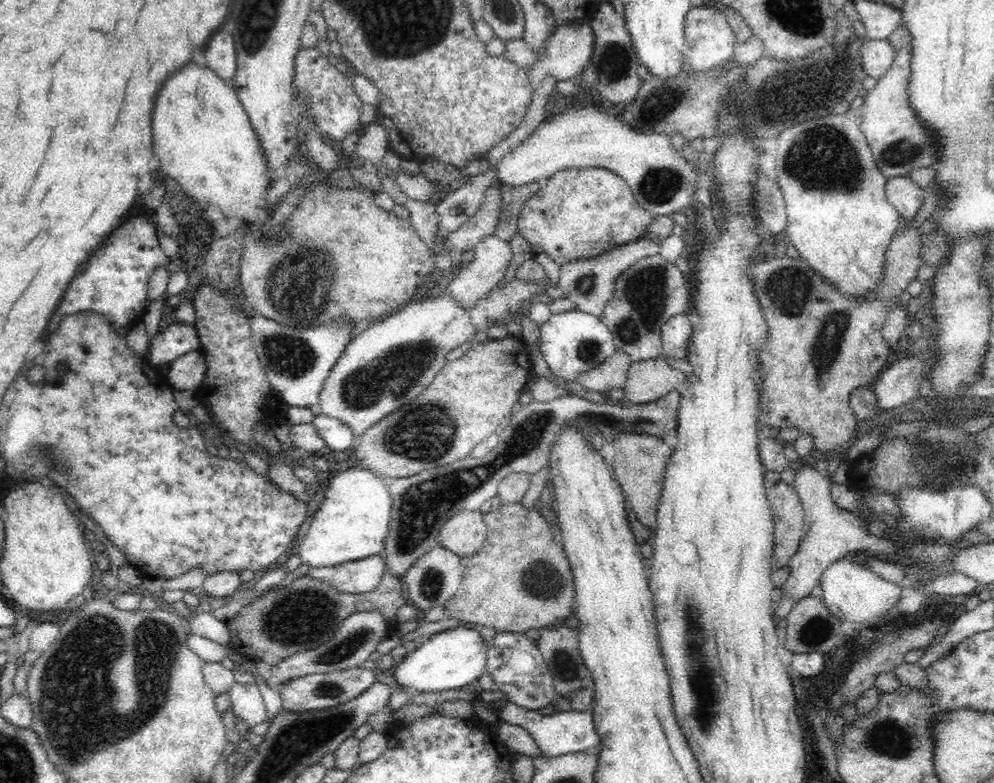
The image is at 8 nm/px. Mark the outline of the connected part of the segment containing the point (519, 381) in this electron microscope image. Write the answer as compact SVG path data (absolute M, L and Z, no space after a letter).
M514 332L504 339L487 339L482 343L472 339L468 343L470 349L461 358L447 363L434 374L432 382L411 403L387 414L359 438L356 439L352 429L344 422L324 414L315 416L313 420L318 435L334 452L354 447L358 463L387 481L408 478L423 470L446 466L468 457L477 444L500 431L503 420L511 414L514 404L520 402L520 395L530 384L533 373L527 344Z

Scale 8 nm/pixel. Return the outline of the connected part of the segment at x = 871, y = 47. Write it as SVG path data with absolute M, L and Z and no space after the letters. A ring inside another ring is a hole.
M866 40L860 48L862 71L878 80L892 66L895 53L886 40Z

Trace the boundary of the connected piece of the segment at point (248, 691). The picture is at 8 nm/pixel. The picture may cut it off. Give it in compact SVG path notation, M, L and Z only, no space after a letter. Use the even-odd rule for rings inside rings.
M234 683L229 689L229 702L236 721L244 723L248 729L269 720L266 707L255 684Z

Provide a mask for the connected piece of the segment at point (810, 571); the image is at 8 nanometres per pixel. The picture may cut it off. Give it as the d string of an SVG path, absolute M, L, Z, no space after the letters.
M813 465L804 466L795 471L793 486L805 514L805 525L798 550L788 564L789 576L781 588L781 599L773 609L773 613L781 619L788 616L792 607L801 598L812 594L827 566L830 566L832 562L844 559L848 552L868 550L874 554L880 554L882 558L878 558L878 560L882 560L882 562L892 556L892 545L890 546L884 538L868 536L858 513L844 510L834 503L831 497L830 480L823 477L823 471L817 470Z

